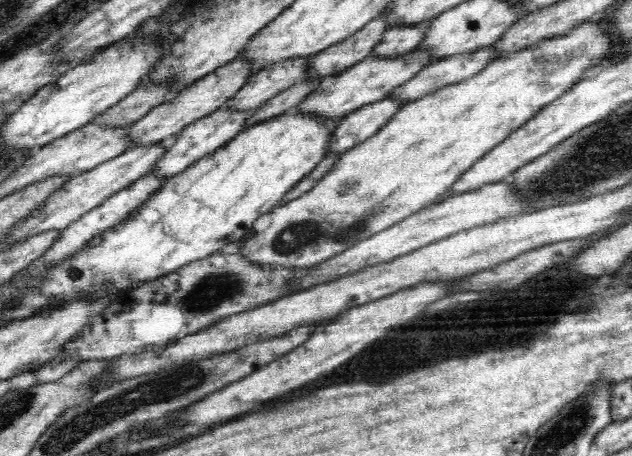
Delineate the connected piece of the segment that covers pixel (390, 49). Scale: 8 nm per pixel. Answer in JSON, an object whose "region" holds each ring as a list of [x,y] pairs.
{"region":[[[428,21],[420,24],[396,24],[389,27],[374,47],[376,56],[399,56],[418,48],[426,35]]]}

